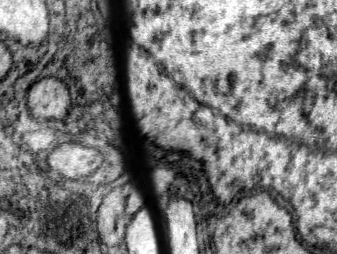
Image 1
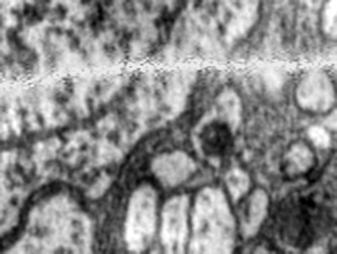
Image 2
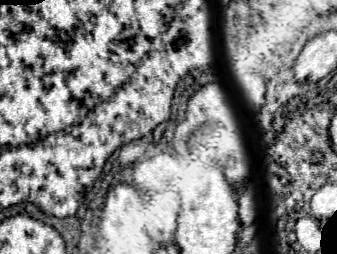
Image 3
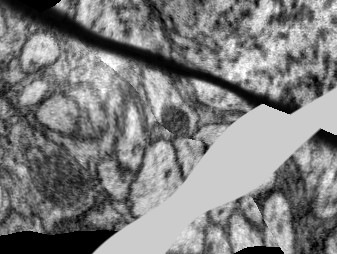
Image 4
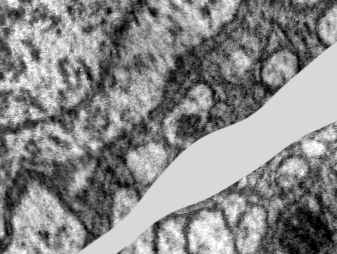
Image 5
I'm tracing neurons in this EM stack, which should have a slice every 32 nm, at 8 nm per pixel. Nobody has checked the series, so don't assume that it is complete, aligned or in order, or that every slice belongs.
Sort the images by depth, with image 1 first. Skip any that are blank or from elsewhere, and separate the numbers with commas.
1, 5, 2, 4, 3

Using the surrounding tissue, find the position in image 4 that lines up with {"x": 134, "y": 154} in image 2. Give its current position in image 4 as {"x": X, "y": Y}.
{"x": 294, "y": 170}

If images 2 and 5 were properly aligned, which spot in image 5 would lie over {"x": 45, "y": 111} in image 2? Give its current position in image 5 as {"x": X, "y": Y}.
{"x": 14, "y": 111}

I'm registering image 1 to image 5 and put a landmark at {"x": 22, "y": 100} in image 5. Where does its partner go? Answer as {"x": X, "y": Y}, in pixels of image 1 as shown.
{"x": 284, "y": 102}

